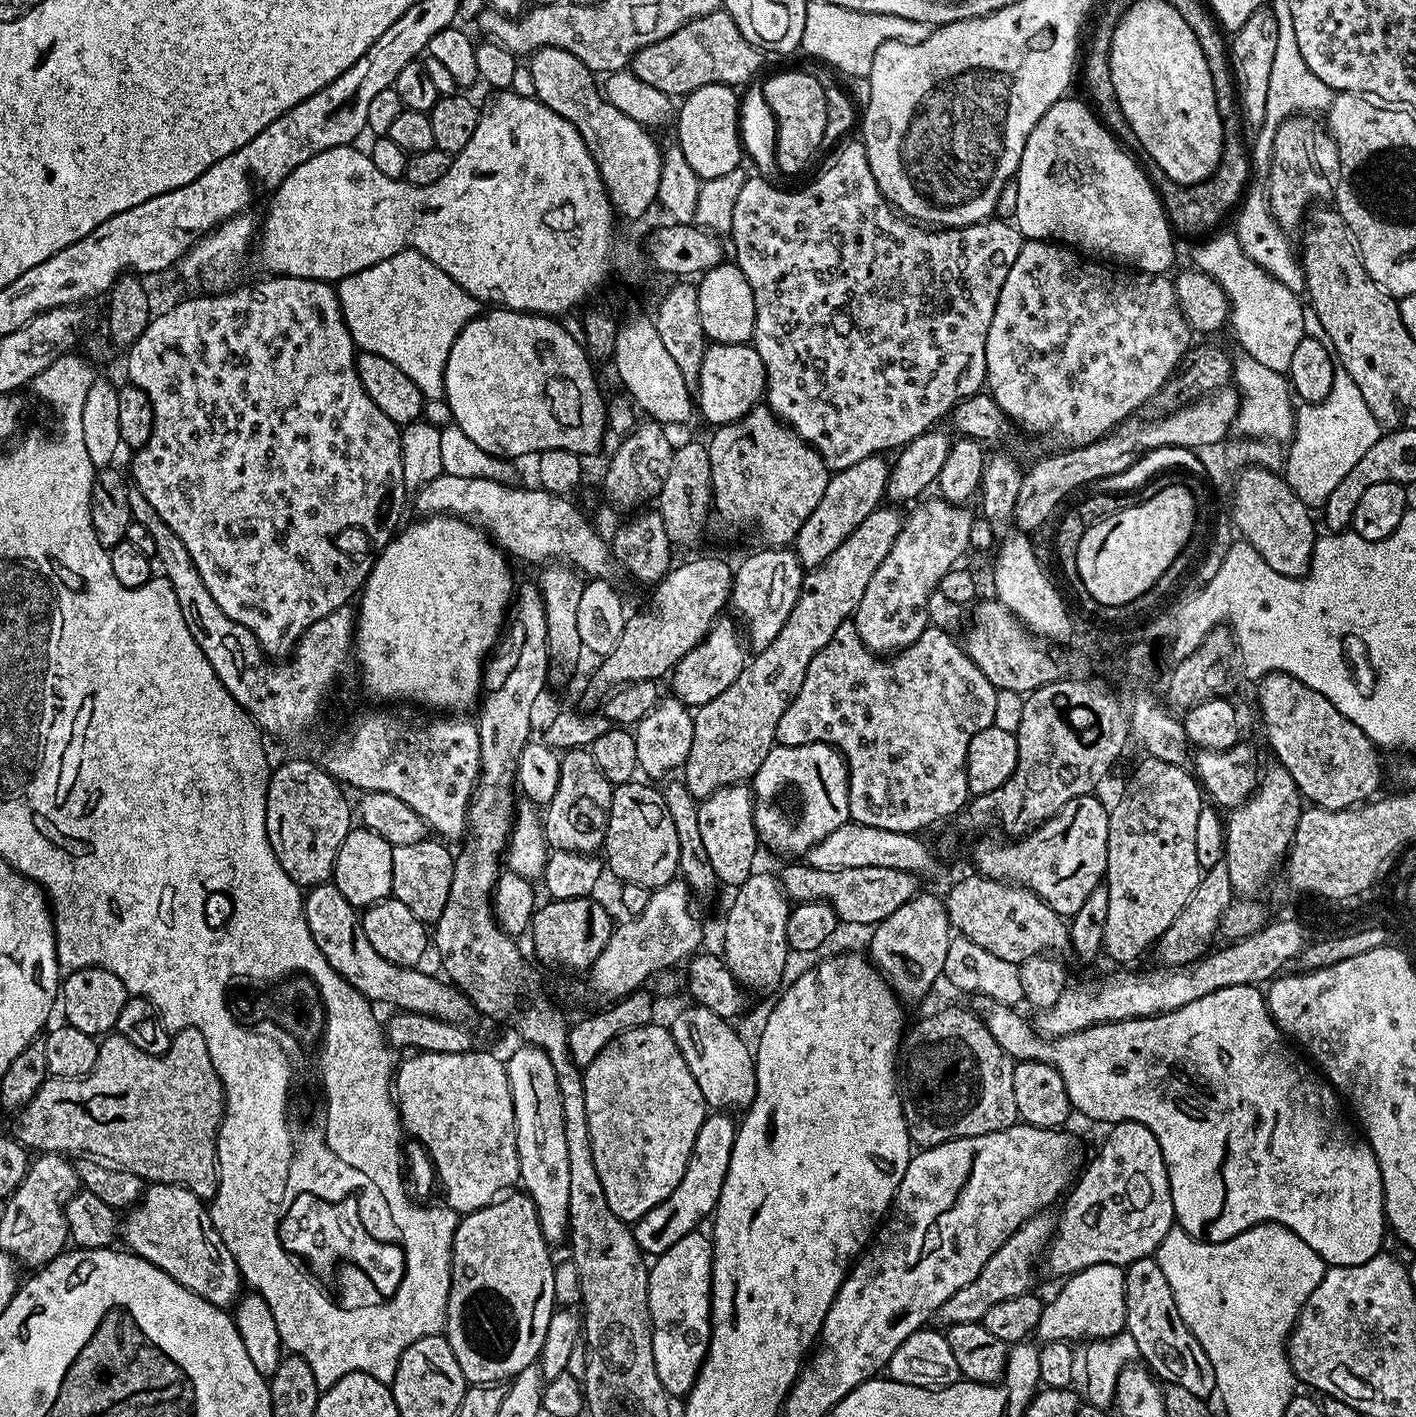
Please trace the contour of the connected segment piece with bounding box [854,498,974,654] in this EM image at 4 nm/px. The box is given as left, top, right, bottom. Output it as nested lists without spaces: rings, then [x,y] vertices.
[[[924,498],[915,505],[909,516],[903,517],[898,538],[894,538],[894,546],[890,546],[890,554],[882,558],[882,566],[874,570],[874,578],[866,586],[866,594],[862,594],[862,602],[858,602],[854,613],[854,623],[864,645],[877,654],[895,654],[901,648],[908,648],[930,626],[928,623],[928,596],[937,591],[942,574],[957,567],[969,551],[970,528],[974,519],[971,507],[952,504],[949,500]]]

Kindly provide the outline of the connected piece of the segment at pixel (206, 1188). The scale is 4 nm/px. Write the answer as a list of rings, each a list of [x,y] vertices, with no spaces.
[[[181,1028],[179,1031],[172,1036],[172,1044],[168,1048],[166,1054],[161,1056],[151,1056],[146,1054],[142,1050],[138,1050],[138,1046],[134,1046],[134,1042],[130,1042],[126,1038],[122,1038],[119,1034],[108,1034],[99,1041],[100,1049],[98,1050],[98,1058],[94,1062],[94,1070],[90,1070],[85,1074],[85,1076],[75,1076],[74,1078],[66,1078],[65,1076],[54,1076],[45,1080],[44,1084],[36,1091],[34,1098],[30,1098],[28,1105],[22,1109],[19,1109],[15,1113],[16,1116],[16,1132],[14,1131],[15,1139],[19,1140],[21,1144],[24,1145],[25,1149],[33,1150],[32,1148],[37,1148],[35,1151],[40,1154],[70,1154],[68,1152],[80,1152],[76,1154],[83,1154],[88,1158],[99,1158],[115,1167],[124,1168],[127,1172],[133,1172],[138,1174],[144,1181],[151,1182],[154,1184],[180,1184],[183,1188],[188,1188],[194,1195],[196,1195],[199,1200],[205,1202],[211,1202],[216,1196],[216,1135],[220,1129],[220,1123],[224,1117],[224,1087],[222,1082],[218,1078],[218,1074],[214,1070],[214,1062],[210,1058],[208,1053],[208,1047],[206,1046],[206,1038],[202,1038],[202,1034],[196,1028]]]

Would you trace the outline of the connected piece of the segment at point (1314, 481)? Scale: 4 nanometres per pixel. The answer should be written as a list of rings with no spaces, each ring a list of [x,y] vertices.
[[[1339,366],[1334,370],[1330,394],[1326,394],[1322,402],[1301,403],[1294,413],[1292,436],[1287,445],[1288,461],[1284,464],[1282,475],[1290,490],[1294,490],[1309,509],[1316,510],[1323,506],[1338,482],[1354,470],[1362,454],[1378,442],[1382,425],[1376,421],[1374,414],[1370,414],[1370,406],[1366,406],[1354,378],[1350,378],[1346,369]]]

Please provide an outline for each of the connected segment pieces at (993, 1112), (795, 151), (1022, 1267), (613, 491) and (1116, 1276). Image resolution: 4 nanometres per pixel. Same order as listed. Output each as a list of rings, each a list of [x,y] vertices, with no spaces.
[[[940,1008],[937,1012],[932,1012],[929,1016],[922,1017],[913,1028],[911,1025],[905,1031],[900,1041],[900,1051],[898,1053],[898,1087],[900,1090],[902,1114],[908,1127],[908,1137],[912,1139],[913,1145],[917,1149],[933,1148],[947,1140],[957,1140],[963,1136],[994,1134],[1017,1124],[1020,1120],[1020,1115],[1018,1114],[1018,1102],[1014,1102],[1015,1069],[1016,1064],[1012,1057],[1006,1054],[1006,1050],[1002,1050],[1002,1046],[998,1046],[998,1042],[994,1042],[994,1034],[990,1034],[988,1027],[984,1025],[983,1020],[980,1019],[979,1015],[973,1009],[971,1012],[968,1008]]]
[[[780,72],[768,81],[763,81],[764,101],[769,104],[776,120],[776,166],[781,173],[792,176],[800,172],[812,160],[815,152],[821,151],[822,130],[826,130],[826,94],[825,85],[819,84],[808,72]]]
[[[1048,1214],[1032,1216],[1018,1231],[1010,1234],[1010,1238],[1006,1238],[1003,1246],[990,1258],[990,1262],[986,1262],[986,1266],[982,1266],[978,1278],[974,1278],[974,1282],[962,1286],[962,1290],[958,1290],[953,1296],[946,1298],[946,1302],[937,1310],[935,1319],[941,1320],[941,1325],[944,1326],[975,1324],[983,1321],[986,1310],[990,1310],[990,1306],[1029,1291],[1033,1287],[1031,1285],[1032,1267],[1035,1266],[1039,1256],[1041,1259],[1045,1255],[1054,1236],[1053,1217],[1050,1218],[1046,1215]]]
[[[653,420],[641,421],[617,444],[619,446],[611,456],[602,480],[604,496],[610,505],[632,512],[643,507],[644,502],[659,497],[674,449],[666,438],[664,426]]]
[[[1099,1264],[1074,1272],[1063,1281],[1060,1293],[1051,1301],[1045,1303],[1042,1318],[1038,1318],[1036,1332],[1044,1335],[1045,1341],[1066,1340],[1069,1342],[1088,1342],[1093,1340],[1106,1340],[1119,1332],[1125,1331],[1126,1322],[1126,1278],[1124,1268],[1119,1264]]]

